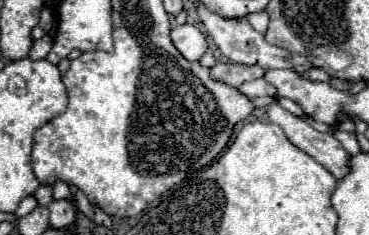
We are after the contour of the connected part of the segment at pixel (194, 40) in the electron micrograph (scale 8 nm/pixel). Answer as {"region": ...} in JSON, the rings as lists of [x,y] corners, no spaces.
{"region":[[[190,23],[174,27],[170,31],[170,37],[172,37],[172,43],[176,45],[176,49],[188,61],[198,61],[204,55],[204,51],[208,49],[208,43],[206,43],[206,37],[202,35],[202,31]]]}

